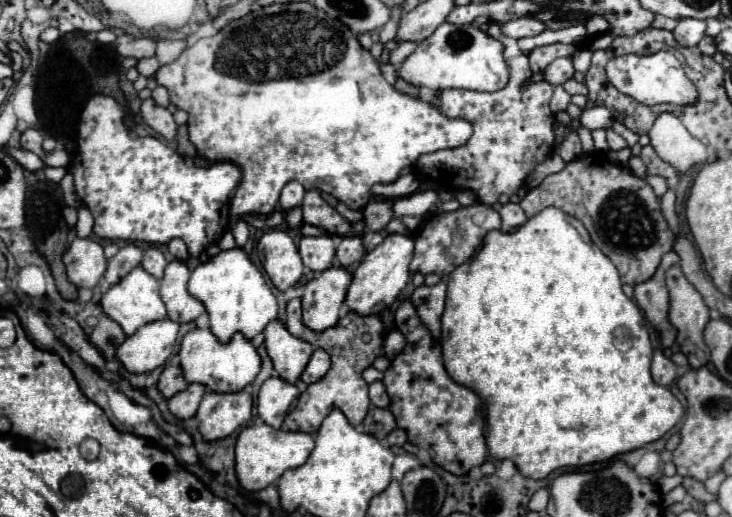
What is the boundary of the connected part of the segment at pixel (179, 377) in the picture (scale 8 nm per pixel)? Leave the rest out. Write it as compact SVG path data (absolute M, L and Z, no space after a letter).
M168 365L168 367L162 371L160 379L158 379L158 391L160 391L166 399L170 399L172 395L184 391L186 387L188 387L188 383L184 381L184 375L182 375L180 367L176 367L176 365Z

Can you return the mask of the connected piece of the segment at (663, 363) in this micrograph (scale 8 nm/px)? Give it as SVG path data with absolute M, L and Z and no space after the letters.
M654 351L652 359L652 379L658 385L670 385L676 379L676 365L662 355L662 351Z

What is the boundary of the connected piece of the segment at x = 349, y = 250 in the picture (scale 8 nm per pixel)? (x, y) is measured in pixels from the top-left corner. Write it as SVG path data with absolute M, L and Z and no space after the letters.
M344 237L336 249L336 259L338 265L348 269L356 263L360 263L364 257L364 247L362 247L362 239L360 237Z

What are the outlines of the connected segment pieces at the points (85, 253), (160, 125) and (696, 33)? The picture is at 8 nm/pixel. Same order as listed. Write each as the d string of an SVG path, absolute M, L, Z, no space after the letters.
M76 237L62 255L68 281L76 287L94 289L106 271L104 249L94 239Z
M146 99L146 101L142 101L140 115L142 115L144 123L148 127L152 127L156 133L160 133L164 139L172 141L176 137L178 125L174 123L174 117L166 107L160 107L152 99Z
M680 19L674 33L674 39L682 47L696 47L698 41L704 37L706 21L692 21L692 19Z

